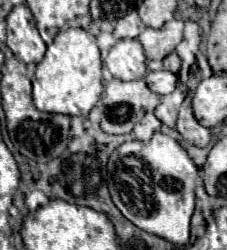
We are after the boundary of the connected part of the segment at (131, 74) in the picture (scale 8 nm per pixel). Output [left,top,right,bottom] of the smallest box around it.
[104,38,146,80]

